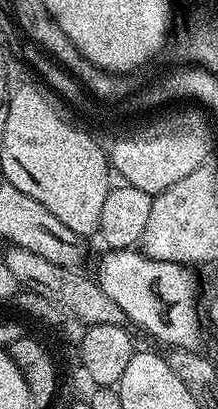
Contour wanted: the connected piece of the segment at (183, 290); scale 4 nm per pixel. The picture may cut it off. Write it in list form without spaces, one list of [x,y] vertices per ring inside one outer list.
[[[116,248],[103,251],[103,256],[98,260],[98,276],[96,283],[120,310],[124,310],[127,321],[131,325],[136,324],[150,335],[155,336],[165,346],[178,345],[191,349],[197,349],[198,339],[202,336],[202,328],[198,325],[198,284],[189,267],[184,264],[173,264],[163,260],[153,260],[150,256],[138,250],[128,248]]]

